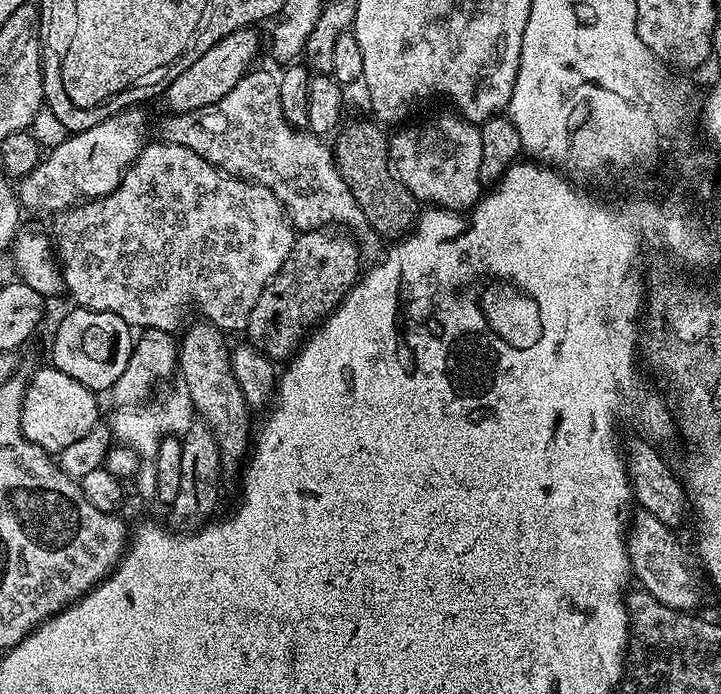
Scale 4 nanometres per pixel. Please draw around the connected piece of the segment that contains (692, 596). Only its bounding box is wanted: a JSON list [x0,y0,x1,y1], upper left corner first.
[626,507,704,614]

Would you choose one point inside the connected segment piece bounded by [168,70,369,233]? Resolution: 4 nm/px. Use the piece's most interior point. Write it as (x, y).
(246, 135)

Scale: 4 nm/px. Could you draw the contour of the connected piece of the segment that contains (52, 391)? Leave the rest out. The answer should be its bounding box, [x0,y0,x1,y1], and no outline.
[22,366,100,454]

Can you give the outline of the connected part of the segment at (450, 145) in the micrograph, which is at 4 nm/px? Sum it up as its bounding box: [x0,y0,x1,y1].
[388,111,482,213]

